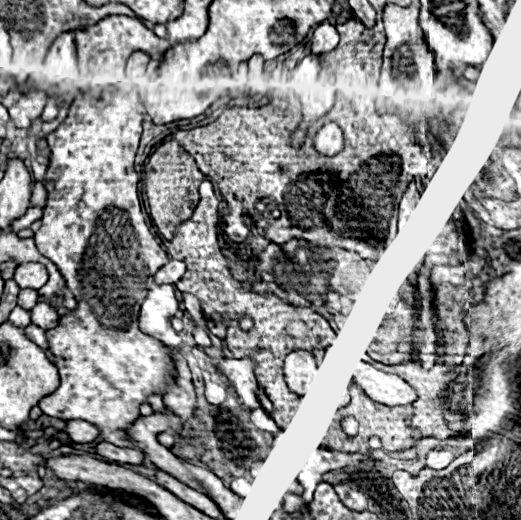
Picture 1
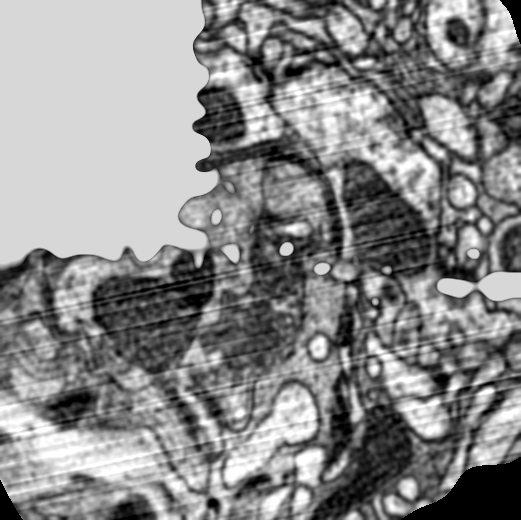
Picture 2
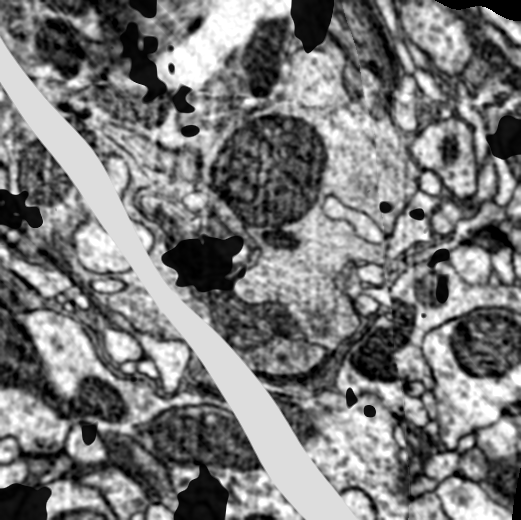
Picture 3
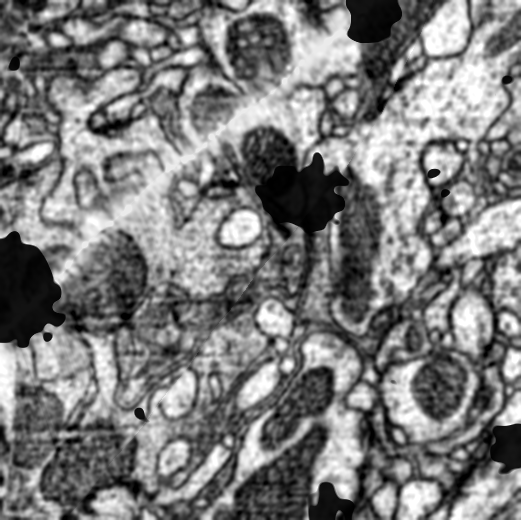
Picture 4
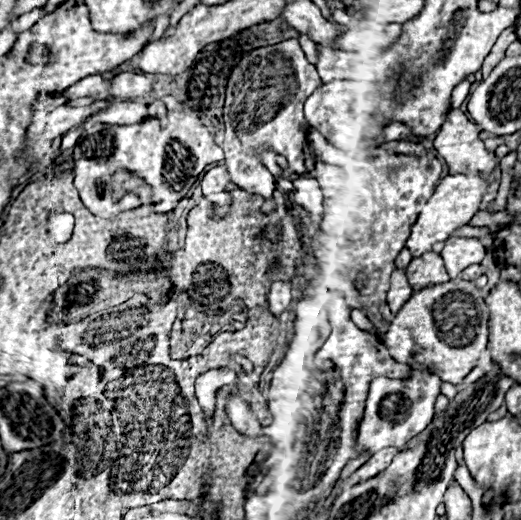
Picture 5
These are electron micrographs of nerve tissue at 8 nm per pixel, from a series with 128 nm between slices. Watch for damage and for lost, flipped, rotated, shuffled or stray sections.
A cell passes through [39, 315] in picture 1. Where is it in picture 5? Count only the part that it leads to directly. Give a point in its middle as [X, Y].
[428, 270]

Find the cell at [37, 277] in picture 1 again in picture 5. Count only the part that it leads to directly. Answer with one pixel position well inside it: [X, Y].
[458, 253]

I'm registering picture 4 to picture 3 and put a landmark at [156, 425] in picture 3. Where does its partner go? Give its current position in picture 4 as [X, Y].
[341, 330]

